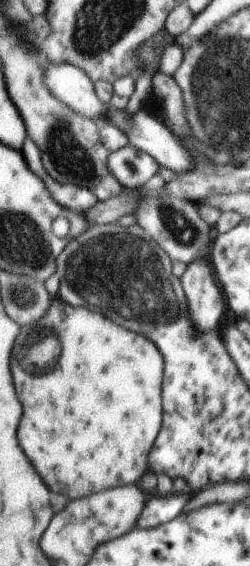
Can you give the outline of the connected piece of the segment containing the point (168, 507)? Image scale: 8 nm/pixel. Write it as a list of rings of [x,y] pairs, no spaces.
[[[158,493],[149,496],[147,506],[137,523],[138,527],[155,528],[176,519],[184,511],[188,499],[191,500],[192,497],[193,495],[190,497],[188,495],[162,496]]]

